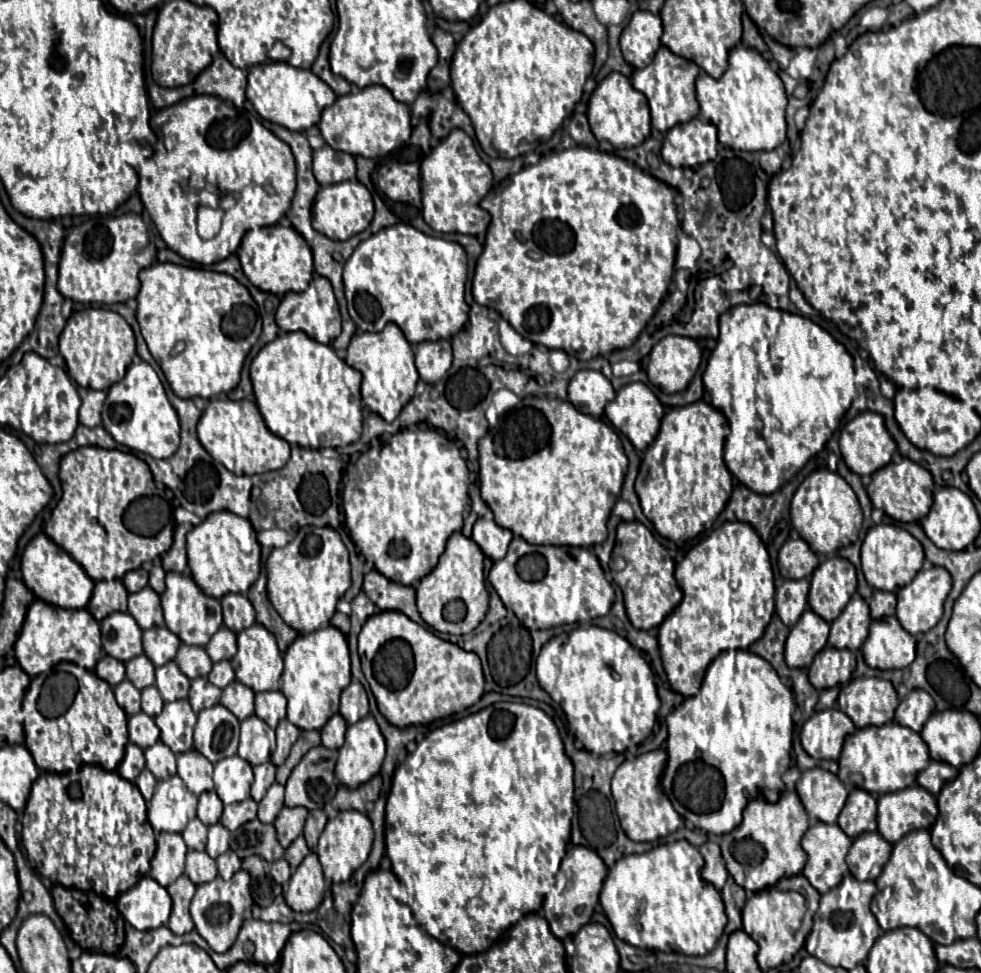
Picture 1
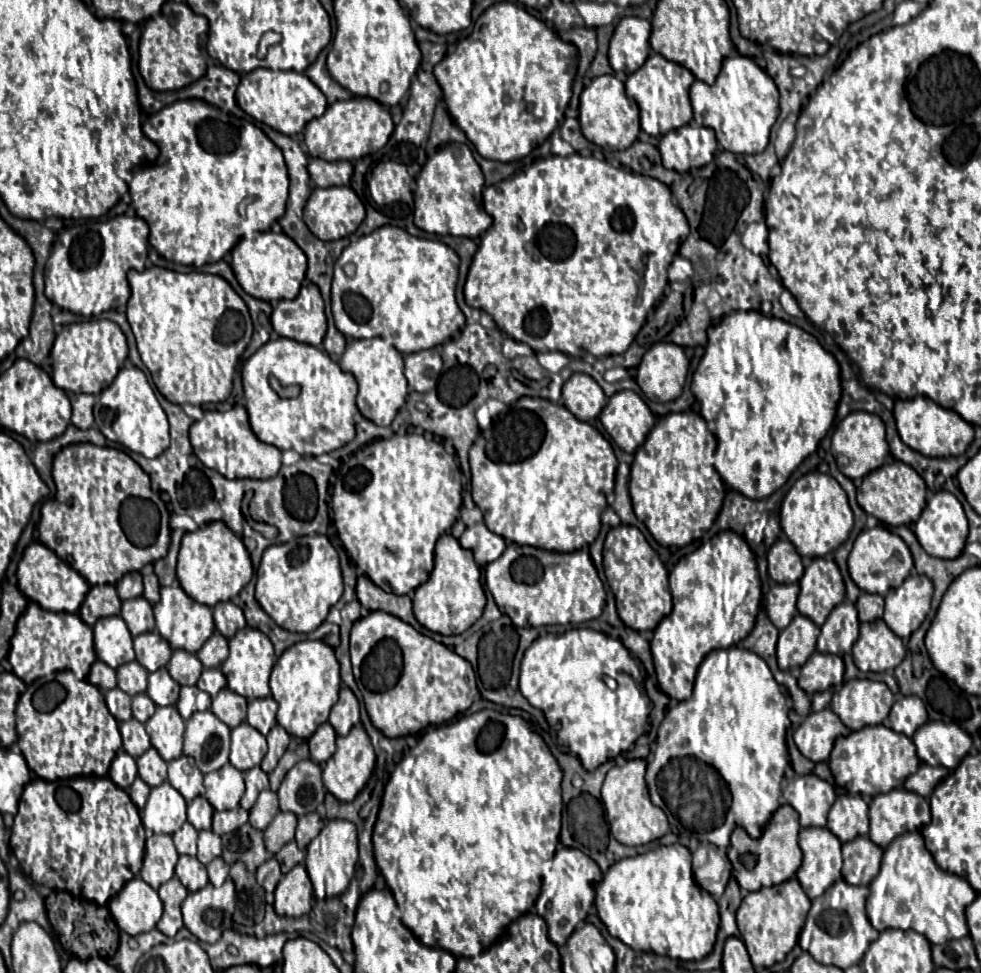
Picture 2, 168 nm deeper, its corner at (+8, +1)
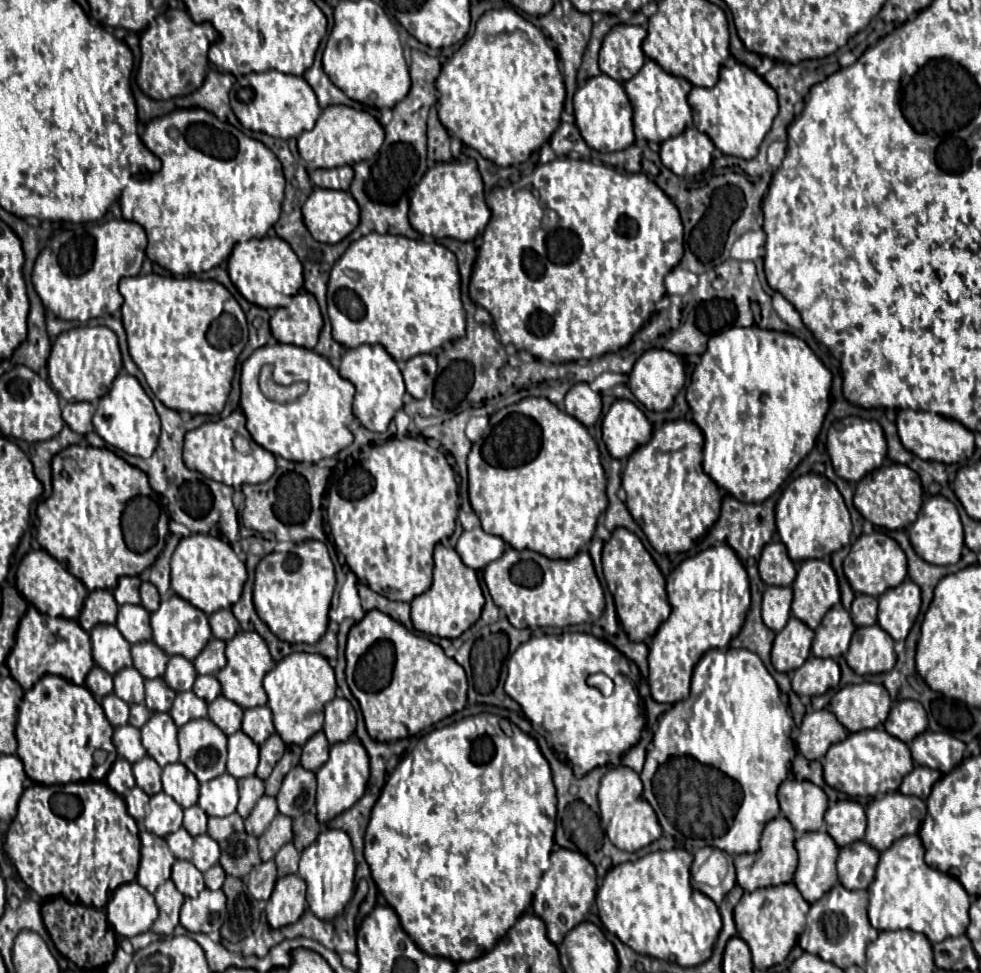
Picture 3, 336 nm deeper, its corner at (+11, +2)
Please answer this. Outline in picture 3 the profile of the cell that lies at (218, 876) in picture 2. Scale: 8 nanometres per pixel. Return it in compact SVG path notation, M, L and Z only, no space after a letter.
M220 865L210 867L210 869L204 873L206 887L208 887L208 889L212 889L212 891L220 889L220 887L222 887L222 883L224 883L224 877L226 877L226 873L224 873L224 869L222 869Z

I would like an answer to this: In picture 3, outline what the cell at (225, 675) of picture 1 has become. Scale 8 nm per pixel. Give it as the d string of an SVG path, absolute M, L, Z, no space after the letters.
M198 675L192 691L194 691L200 699L206 699L208 703L212 703L212 701L220 695L222 687L220 687L220 683L218 683L218 679L216 679L214 675Z

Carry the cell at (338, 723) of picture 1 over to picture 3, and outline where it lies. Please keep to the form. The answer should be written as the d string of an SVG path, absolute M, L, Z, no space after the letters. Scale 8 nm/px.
M318 731L304 743L304 753L302 753L300 765L308 771L316 771L318 767L322 767L328 761L328 747L330 747L330 743L328 743L324 731Z

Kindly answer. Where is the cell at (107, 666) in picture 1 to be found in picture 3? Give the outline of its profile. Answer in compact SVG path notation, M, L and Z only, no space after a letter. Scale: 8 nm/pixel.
M92 667L92 671L88 673L88 677L86 677L86 687L98 697L98 699L102 699L104 695L108 695L108 693L112 693L112 675L110 673L106 673L104 669L100 669L100 667Z

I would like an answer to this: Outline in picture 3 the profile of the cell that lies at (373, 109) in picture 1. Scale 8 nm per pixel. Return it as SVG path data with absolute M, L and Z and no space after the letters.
M330 105L318 117L312 131L304 131L298 137L300 157L312 169L334 169L340 165L354 165L370 159L384 143L384 127L368 111L360 111L346 105Z

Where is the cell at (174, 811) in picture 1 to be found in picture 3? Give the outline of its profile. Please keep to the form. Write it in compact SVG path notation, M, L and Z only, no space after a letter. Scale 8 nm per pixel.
M164 791L152 795L144 817L144 827L158 837L178 831L182 827L182 807Z

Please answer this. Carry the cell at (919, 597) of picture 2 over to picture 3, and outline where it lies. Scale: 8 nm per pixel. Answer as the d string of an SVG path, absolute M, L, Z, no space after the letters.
M910 579L884 591L878 599L878 625L884 627L884 631L888 631L894 641L906 639L918 613L920 587Z

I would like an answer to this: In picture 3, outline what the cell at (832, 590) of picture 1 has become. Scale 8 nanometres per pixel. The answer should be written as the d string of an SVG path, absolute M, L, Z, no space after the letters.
M806 559L792 585L792 615L816 629L828 609L840 603L838 579L830 563Z

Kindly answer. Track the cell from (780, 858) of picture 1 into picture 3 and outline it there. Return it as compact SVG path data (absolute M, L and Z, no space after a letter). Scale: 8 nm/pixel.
M778 815L776 819L772 819L764 827L762 839L760 839L760 849L756 853L736 855L734 865L736 865L738 885L744 891L756 891L760 887L774 887L774 885L790 883L794 877L794 871L798 867L798 853L794 849L794 827L792 827L792 823L784 815Z

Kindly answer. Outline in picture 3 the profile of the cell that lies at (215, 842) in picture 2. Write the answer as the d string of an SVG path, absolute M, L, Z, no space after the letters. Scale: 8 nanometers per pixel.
M198 835L198 837L194 837L194 839L196 839L196 843L194 843L192 863L194 863L200 871L206 871L208 867L212 867L212 865L218 863L220 847L218 847L218 843L216 843L210 835Z

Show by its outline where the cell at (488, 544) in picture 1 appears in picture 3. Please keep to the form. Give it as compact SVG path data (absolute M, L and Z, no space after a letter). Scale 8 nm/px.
M474 527L472 531L464 531L460 535L456 543L456 551L468 567L482 571L488 563L492 563L502 555L504 541L496 535L484 533L482 527Z

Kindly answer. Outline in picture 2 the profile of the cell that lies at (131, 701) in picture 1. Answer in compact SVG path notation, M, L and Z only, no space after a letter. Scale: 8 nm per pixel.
M119 688L107 690L105 692L105 702L107 702L109 712L115 716L117 722L123 722L123 720L131 718L131 696L125 694L123 690L119 690Z

